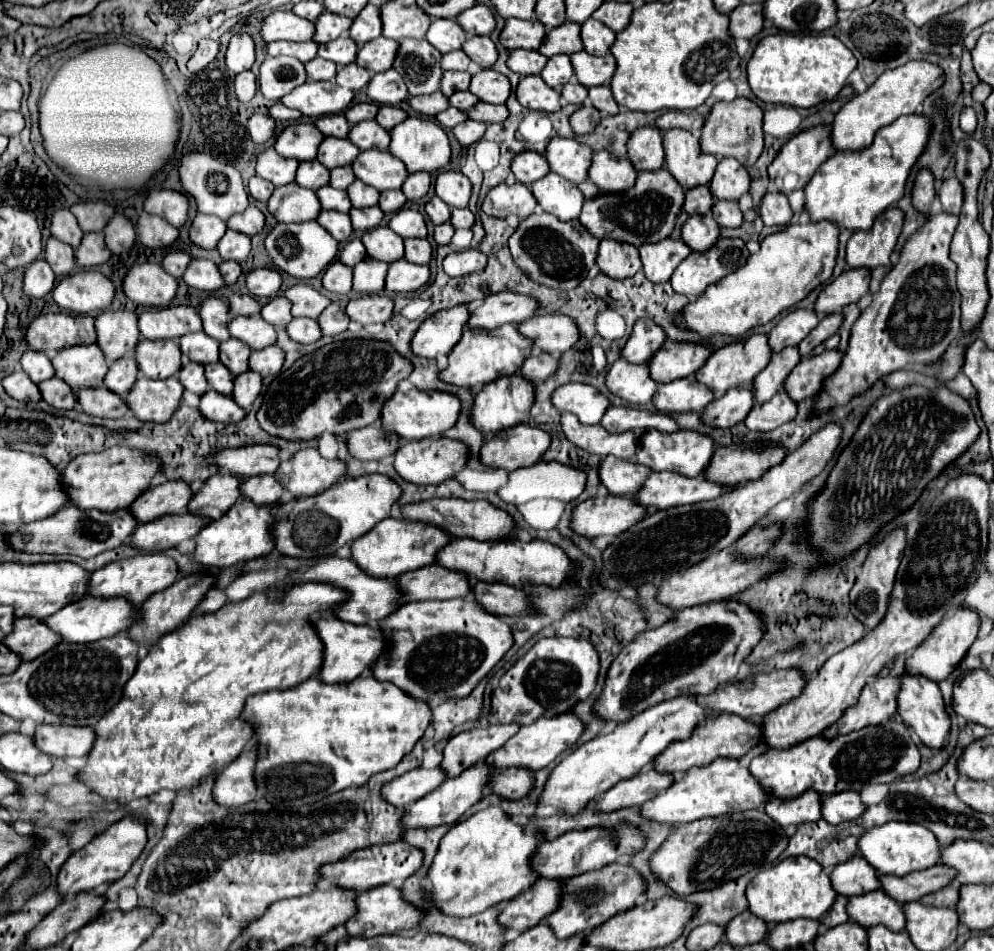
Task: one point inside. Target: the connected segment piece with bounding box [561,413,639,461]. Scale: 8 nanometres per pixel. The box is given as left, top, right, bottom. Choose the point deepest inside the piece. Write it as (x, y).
(592, 438)

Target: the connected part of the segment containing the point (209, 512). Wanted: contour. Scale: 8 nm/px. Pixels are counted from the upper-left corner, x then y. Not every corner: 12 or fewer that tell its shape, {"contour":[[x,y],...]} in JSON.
{"contour":[[227,473],[209,477],[187,511],[223,517],[239,501],[239,481]]}

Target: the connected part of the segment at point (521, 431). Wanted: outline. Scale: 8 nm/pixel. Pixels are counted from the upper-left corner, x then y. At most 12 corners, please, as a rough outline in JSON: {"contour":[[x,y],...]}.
{"contour":[[517,425],[481,447],[485,465],[515,471],[551,445],[541,427]]}

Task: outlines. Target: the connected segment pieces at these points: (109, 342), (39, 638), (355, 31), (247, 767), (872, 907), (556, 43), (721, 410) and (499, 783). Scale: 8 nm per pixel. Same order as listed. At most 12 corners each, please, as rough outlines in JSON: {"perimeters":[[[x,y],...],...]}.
{"perimeters":[[[103,311],[95,321],[107,361],[139,345],[137,315]],[[35,617],[15,619],[3,641],[23,661],[43,655],[59,637]],[[369,3],[349,35],[357,45],[381,37],[379,5]],[[255,741],[227,765],[213,787],[225,807],[257,797]],[[883,889],[851,897],[847,913],[865,929],[903,931],[903,903]],[[565,21],[547,33],[539,53],[581,51],[579,23]],[[753,385],[711,401],[703,421],[733,427],[755,403]],[[497,769],[491,793],[507,799],[535,789],[535,771]]]}

